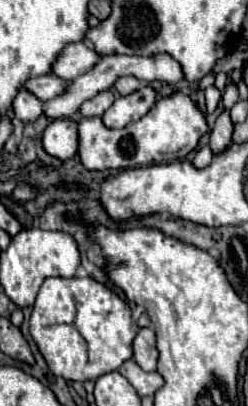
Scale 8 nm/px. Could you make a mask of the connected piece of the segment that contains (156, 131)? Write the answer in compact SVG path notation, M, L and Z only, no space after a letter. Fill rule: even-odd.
M173 93L157 99L145 117L129 123L123 129L107 129L99 117L81 117L77 119L77 127L79 157L81 163L91 171L127 169L183 159L197 147L199 139L209 131L205 113L191 97L183 93Z

